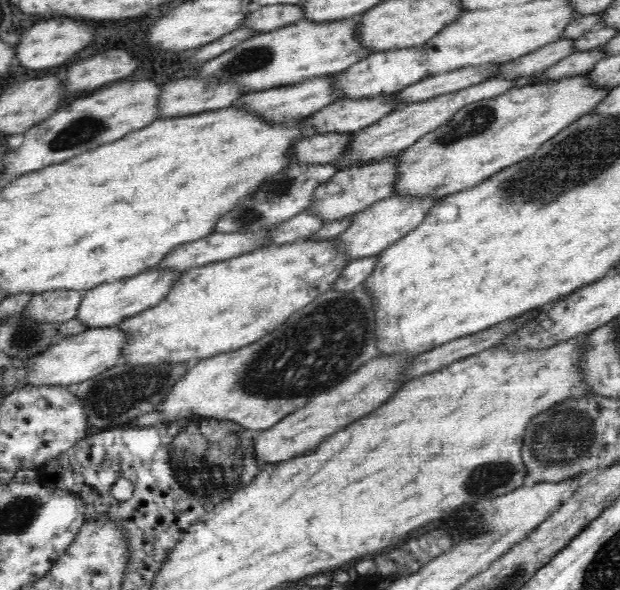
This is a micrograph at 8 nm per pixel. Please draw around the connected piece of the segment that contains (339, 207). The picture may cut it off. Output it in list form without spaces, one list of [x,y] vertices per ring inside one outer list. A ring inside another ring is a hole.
[[[396,155],[381,161],[345,166],[339,169],[326,184],[322,184],[314,190],[308,210],[313,210],[316,215],[320,216],[320,219],[324,220],[324,223],[337,221],[350,215],[354,216],[375,202],[392,196],[396,180],[398,180],[398,157]]]

